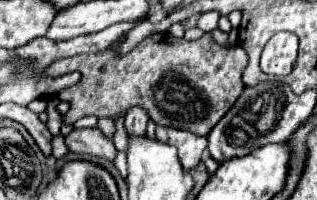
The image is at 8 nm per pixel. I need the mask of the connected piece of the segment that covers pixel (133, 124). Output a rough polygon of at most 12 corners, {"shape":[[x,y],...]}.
{"shape":[[142,107],[126,113],[126,131],[146,133],[148,113]]}

